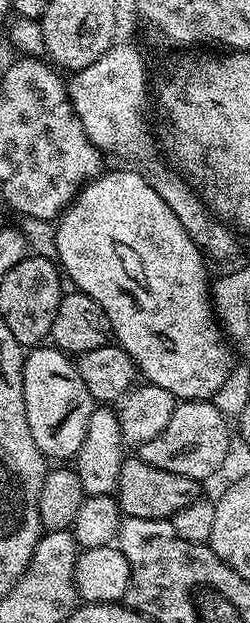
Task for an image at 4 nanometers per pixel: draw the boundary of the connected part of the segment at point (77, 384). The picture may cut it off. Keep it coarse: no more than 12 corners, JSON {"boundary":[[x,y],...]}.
{"boundary":[[69,353],[25,355],[26,422],[45,457],[71,461],[94,401]]}

